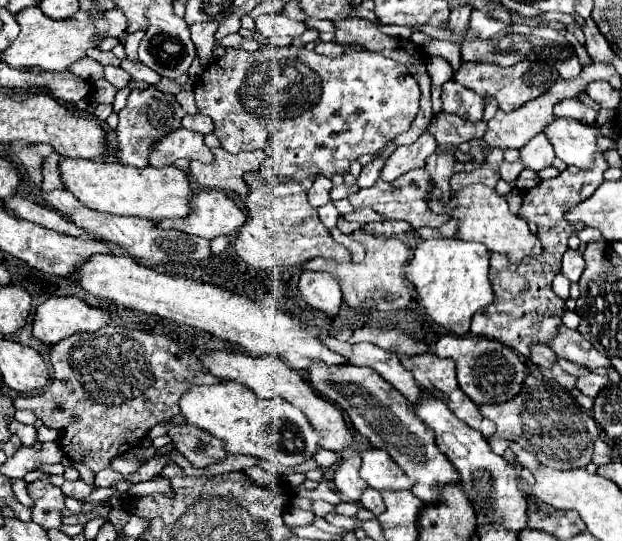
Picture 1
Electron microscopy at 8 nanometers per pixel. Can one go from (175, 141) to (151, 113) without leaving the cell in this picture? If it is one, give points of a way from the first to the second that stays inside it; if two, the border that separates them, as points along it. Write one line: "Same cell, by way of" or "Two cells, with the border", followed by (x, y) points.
Two cells, with the border (149, 165), (148, 156), (151, 152), (152, 146), (160, 138), (167, 136), (170, 132), (173, 132), (174, 130), (177, 130), (181, 127)

